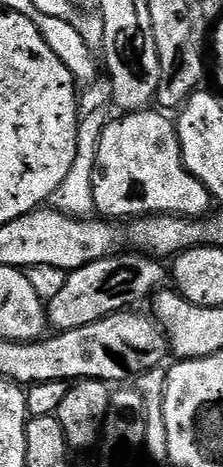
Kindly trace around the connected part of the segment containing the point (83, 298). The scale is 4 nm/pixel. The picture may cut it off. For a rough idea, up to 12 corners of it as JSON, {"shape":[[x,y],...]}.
{"shape":[[135,251],[67,274],[46,301],[65,333],[131,310],[165,284]]}

